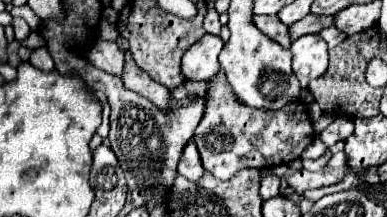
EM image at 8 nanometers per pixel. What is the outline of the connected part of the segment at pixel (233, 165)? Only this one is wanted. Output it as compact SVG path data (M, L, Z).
M223 72L213 78L213 86L207 92L207 108L203 120L195 128L193 142L199 150L201 164L219 180L231 180L235 172L243 168L269 168L289 164L299 158L303 150L313 142L313 124L309 120L307 106L297 100L283 110L251 108L237 102L231 88L225 82Z

